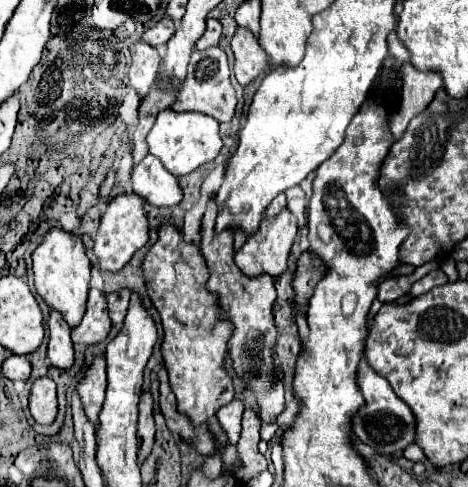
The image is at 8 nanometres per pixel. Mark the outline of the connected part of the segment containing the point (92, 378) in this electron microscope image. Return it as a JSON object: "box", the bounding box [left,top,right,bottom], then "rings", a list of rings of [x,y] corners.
{"box":[78,356,106,426],"rings":[[[96,356],[92,364],[86,368],[84,378],[78,382],[78,394],[82,398],[86,416],[94,420],[98,426],[98,412],[102,410],[102,400],[106,392],[106,360],[104,356]]]}

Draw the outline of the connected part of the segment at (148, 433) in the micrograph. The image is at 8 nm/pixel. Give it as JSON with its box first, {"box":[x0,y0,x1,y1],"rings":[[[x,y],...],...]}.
{"box":[138,392,154,462],"rings":[[[144,392],[140,398],[140,418],[138,418],[138,462],[144,462],[154,444],[154,416],[152,416],[154,398],[150,392]]]}

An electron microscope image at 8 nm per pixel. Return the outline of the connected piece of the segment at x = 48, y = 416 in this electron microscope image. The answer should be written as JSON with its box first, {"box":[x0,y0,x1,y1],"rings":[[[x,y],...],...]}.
{"box":[30,378,58,424],"rings":[[[38,378],[30,392],[30,412],[36,422],[52,424],[58,412],[56,382],[52,378]]]}

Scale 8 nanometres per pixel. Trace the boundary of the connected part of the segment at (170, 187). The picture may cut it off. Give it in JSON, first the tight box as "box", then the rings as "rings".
{"box":[132,154,182,206],"rings":[[[146,154],[138,164],[134,164],[132,188],[152,206],[176,206],[182,200],[178,178],[170,174],[152,154]]]}

